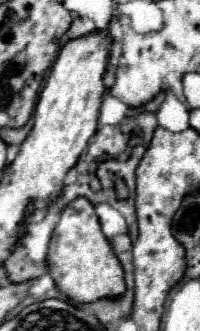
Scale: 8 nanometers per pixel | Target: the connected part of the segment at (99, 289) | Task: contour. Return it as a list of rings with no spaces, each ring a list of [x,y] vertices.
[[[75,198],[75,202],[77,200],[79,208],[75,204],[69,204],[53,230],[47,252],[47,268],[57,288],[75,302],[95,302],[105,296],[123,294],[123,270],[117,256],[113,254],[109,240],[101,232],[93,204],[87,198]]]

